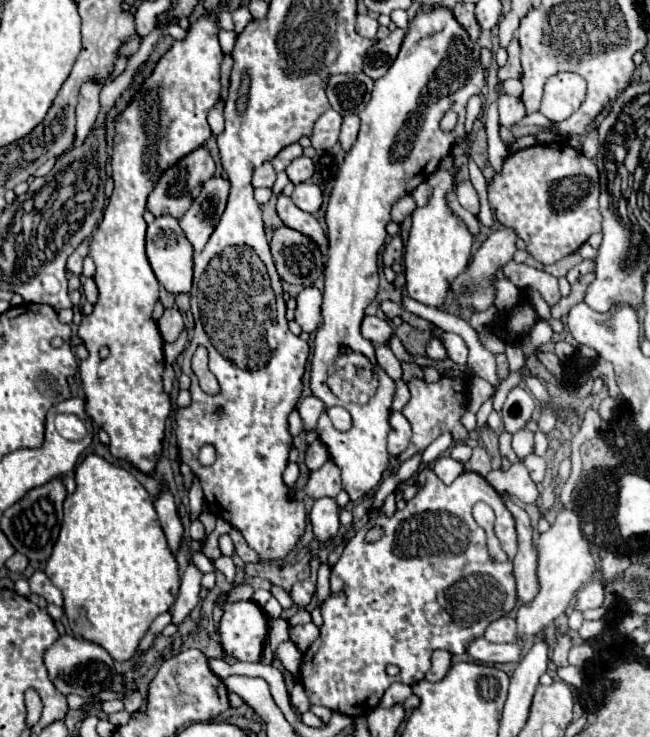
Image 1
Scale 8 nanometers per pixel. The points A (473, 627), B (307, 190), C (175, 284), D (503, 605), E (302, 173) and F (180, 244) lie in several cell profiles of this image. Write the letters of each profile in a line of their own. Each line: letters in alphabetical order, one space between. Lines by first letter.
A D
B
C F
E

